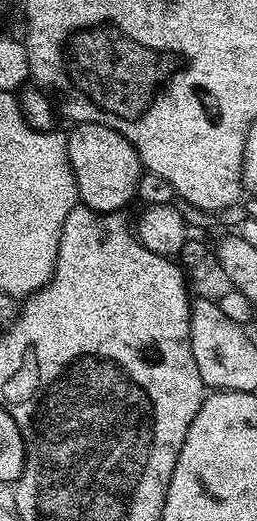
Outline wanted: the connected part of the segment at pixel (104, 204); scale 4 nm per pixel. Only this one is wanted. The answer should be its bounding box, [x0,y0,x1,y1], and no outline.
[66,123,145,211]

